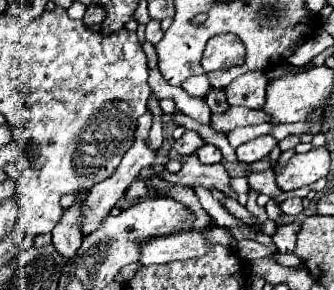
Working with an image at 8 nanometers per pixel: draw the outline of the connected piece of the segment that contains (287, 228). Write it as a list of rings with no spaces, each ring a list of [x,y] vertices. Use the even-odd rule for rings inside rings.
[[[293,218],[289,222],[285,222],[283,226],[277,228],[277,232],[273,234],[273,242],[277,244],[279,252],[293,252],[295,250],[295,242],[297,242],[297,234],[299,234],[299,226],[303,224],[303,218]]]

